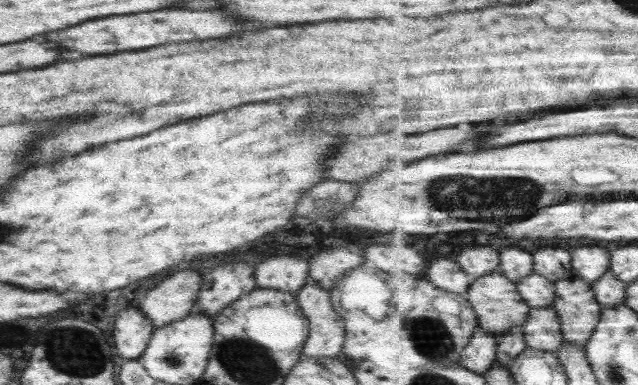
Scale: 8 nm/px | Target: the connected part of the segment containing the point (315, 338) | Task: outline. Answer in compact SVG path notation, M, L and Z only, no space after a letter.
M309 277L306 285L296 293L295 307L309 321L309 334L307 340L304 342L304 349L302 351L304 356L313 358L338 357L338 353L342 353L343 351L342 345L345 344L344 329L346 328L346 321L333 308L330 291L320 287Z

